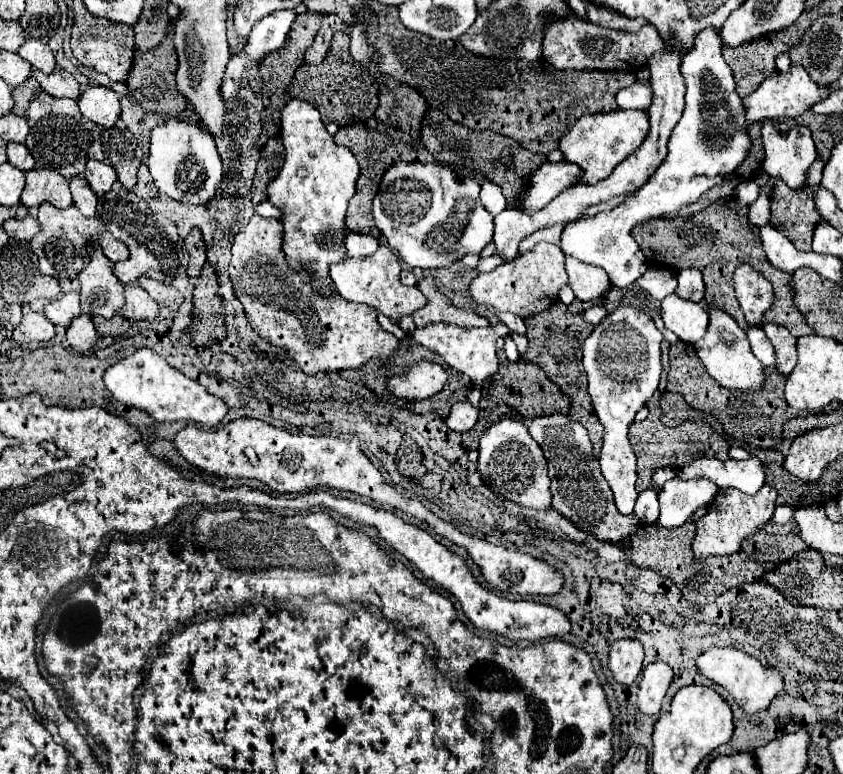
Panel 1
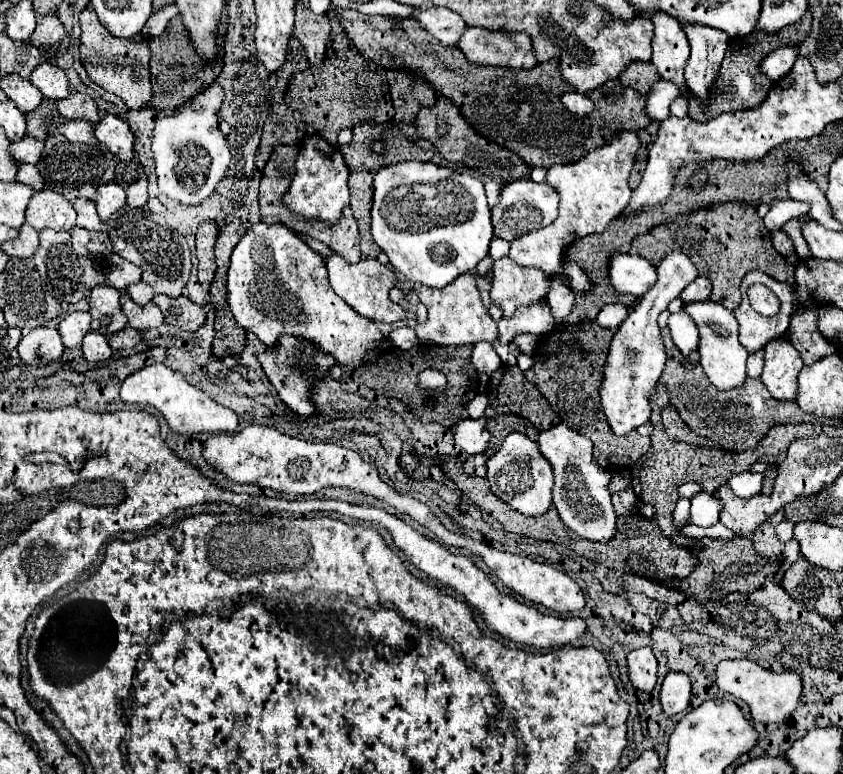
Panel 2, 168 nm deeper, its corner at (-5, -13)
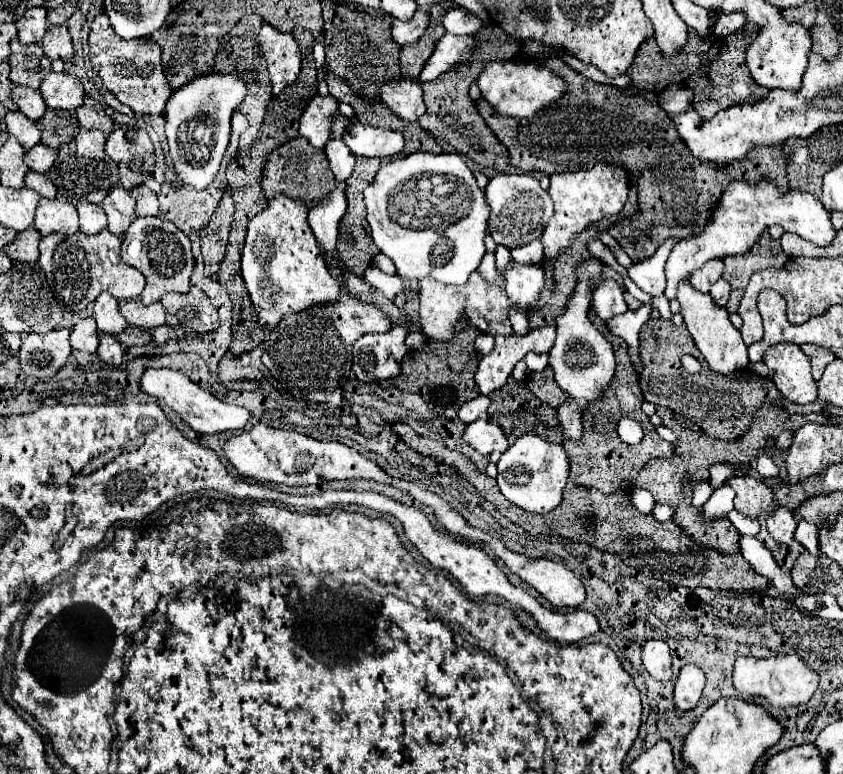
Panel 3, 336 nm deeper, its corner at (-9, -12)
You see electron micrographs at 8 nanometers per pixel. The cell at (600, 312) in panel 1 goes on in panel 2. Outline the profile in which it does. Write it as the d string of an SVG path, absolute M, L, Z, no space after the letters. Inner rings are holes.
M620 303L604 305L598 313L598 325L608 327L608 329L618 329L620 323L626 319L626 315L628 315L628 309Z

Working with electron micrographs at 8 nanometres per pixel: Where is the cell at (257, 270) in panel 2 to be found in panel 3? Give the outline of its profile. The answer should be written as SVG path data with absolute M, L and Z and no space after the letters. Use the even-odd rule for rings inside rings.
M274 196L268 208L248 222L248 234L242 248L242 280L248 288L260 326L274 328L284 314L302 312L320 304L340 300L338 280L328 272L324 252L318 246L310 226L304 202L286 196Z

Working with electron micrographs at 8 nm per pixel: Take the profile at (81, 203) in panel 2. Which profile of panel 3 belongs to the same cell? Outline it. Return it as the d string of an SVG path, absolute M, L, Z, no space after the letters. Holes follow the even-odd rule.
M82 202L78 206L78 214L80 214L80 230L82 232L96 234L96 232L106 228L106 214L104 214L102 206L90 204L90 202Z

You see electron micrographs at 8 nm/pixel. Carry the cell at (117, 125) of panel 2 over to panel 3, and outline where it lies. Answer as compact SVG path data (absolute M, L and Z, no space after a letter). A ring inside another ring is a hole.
M120 124L106 140L106 154L118 164L126 190L144 184L154 172L154 146L144 128Z

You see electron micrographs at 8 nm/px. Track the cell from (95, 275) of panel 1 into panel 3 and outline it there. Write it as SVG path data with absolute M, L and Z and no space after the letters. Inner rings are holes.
M102 292L94 300L94 320L98 324L98 332L106 334L120 334L128 326L124 316L120 314L118 300L108 292Z

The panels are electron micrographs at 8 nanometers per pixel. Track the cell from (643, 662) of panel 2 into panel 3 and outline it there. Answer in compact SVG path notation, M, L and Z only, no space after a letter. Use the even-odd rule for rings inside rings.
M648 640L642 646L642 666L644 670L654 678L654 680L670 680L672 670L670 670L672 658L670 658L670 648L662 640Z

